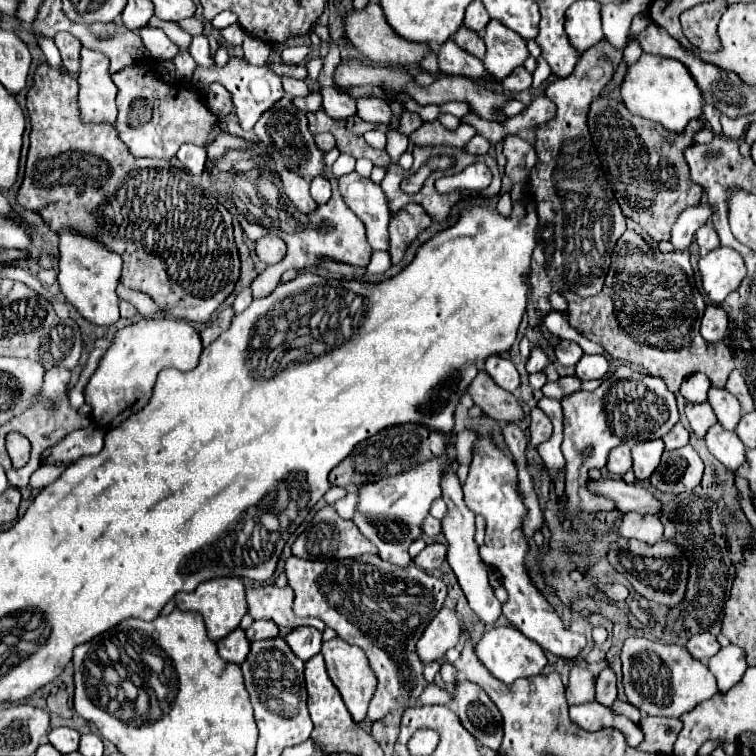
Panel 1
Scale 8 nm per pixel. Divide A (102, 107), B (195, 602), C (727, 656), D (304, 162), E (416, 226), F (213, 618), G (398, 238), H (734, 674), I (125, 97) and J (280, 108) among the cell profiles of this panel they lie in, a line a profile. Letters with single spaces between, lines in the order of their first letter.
A
B F
C H
D J
E G
I

